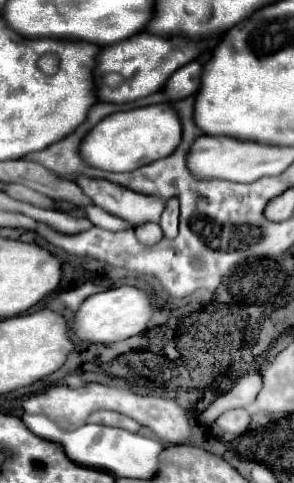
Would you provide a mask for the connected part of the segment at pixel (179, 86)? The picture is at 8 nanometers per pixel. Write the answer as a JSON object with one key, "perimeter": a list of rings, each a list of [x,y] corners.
{"perimeter":[[[193,61],[193,65],[185,65],[185,69],[179,69],[173,75],[173,79],[169,79],[169,85],[165,85],[163,91],[171,97],[171,101],[195,95],[201,87],[201,73],[203,73],[203,63]]]}

